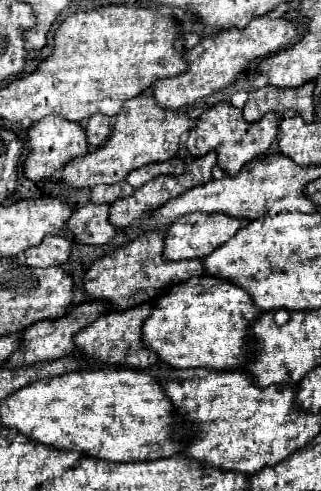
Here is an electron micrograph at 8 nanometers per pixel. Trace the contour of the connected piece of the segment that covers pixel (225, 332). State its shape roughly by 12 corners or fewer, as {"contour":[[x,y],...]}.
{"contour":[[212,275],[152,301],[142,343],[172,367],[240,369],[250,295]]}

